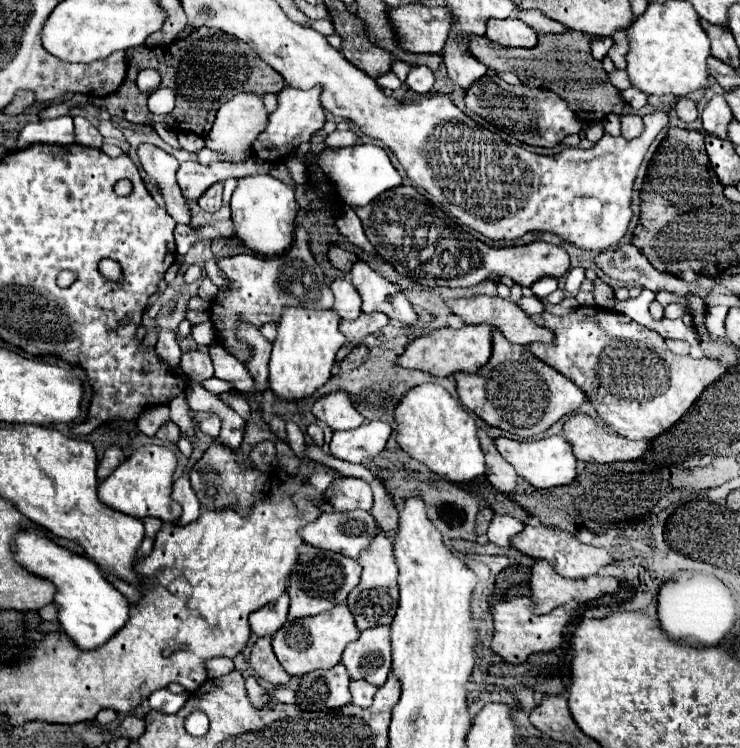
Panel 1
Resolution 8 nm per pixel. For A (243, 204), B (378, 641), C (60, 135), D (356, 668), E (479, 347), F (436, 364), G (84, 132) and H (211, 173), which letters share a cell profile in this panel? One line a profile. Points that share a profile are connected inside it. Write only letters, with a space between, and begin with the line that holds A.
A
B D
C
E F
G
H

